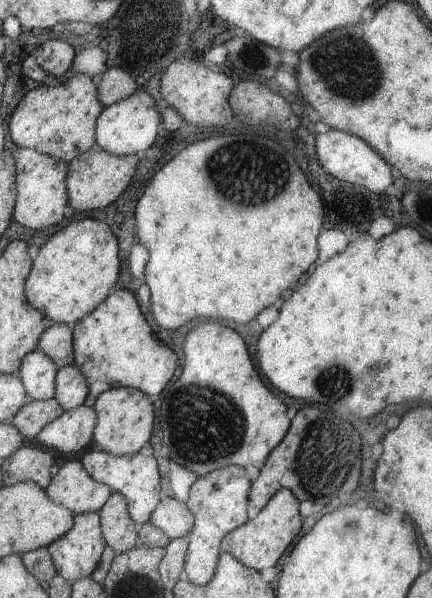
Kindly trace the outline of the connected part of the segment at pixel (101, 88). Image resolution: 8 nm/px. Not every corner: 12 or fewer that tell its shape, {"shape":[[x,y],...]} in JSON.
{"shape":[[107,69],[96,83],[103,107],[139,89],[129,74]]}

